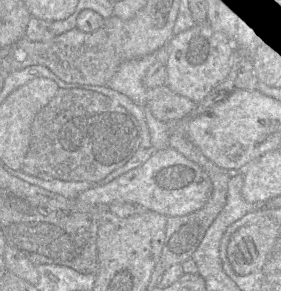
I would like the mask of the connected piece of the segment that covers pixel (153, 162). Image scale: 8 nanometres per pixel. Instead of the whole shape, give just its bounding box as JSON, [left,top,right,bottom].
[75,147,212,217]

